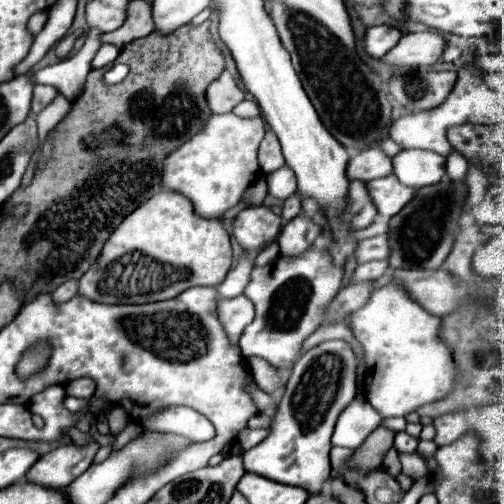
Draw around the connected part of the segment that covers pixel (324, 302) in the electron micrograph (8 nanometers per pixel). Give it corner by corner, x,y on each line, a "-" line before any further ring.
308,248
298,258
276,258
264,268
254,268
244,294
256,306
256,318
240,336
240,350
246,358
262,358
278,370
288,370
300,356
304,340
324,322
332,298
340,290
342,268
334,268
330,256
320,248

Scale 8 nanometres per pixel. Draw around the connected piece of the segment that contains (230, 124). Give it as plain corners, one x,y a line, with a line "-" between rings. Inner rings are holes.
213,112
208,124
192,140
184,142
164,160
162,186
188,196
198,216
220,218
226,210
234,208
242,200
244,190
256,182
256,174
260,174
256,152
262,138
262,116
240,118
232,112

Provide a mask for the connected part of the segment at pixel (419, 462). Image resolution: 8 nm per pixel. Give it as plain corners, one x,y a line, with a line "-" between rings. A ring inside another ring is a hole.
400,454
400,460
402,460
402,472
408,474
410,478
420,480
428,474
428,468
418,454

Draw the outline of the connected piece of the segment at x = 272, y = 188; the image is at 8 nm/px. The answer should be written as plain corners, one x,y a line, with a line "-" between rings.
282,166
280,170
266,174
266,182
268,182
268,194
272,194
278,200
286,200
296,194
296,178
288,166

